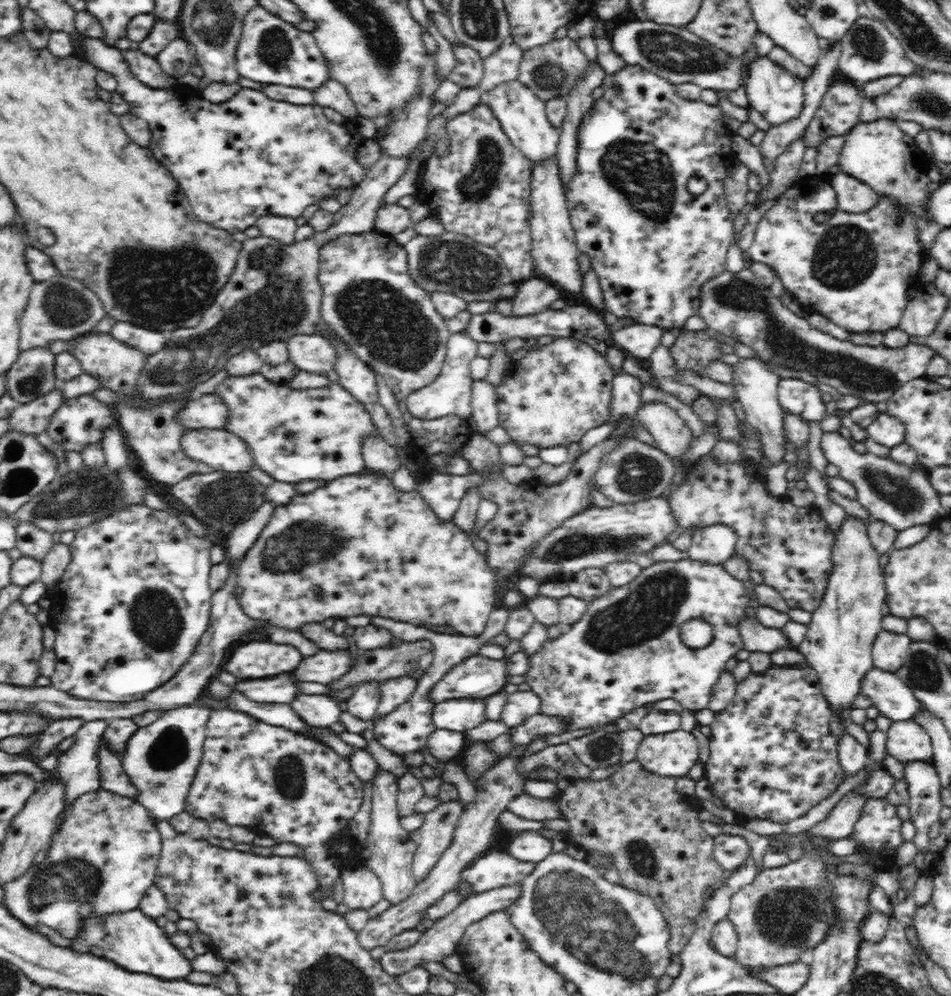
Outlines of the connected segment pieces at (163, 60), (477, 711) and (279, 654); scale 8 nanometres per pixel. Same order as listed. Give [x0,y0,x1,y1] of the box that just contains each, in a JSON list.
[[156,37,192,79],[433,698,486,732],[223,641,303,681]]

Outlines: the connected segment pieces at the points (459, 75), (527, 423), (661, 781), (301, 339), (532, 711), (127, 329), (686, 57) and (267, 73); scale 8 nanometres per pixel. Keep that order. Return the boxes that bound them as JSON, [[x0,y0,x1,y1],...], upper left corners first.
[[447,42,484,88],[497,337,617,449],[558,759,724,954],[287,334,338,375],[500,690,540,728],[109,321,167,356],[610,21,749,91],[235,5,331,91]]

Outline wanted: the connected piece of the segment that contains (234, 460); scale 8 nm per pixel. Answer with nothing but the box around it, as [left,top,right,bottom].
[182,429,256,472]

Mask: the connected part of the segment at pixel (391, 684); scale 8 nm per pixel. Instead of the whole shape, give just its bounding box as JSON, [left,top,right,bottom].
[375,675,417,716]

